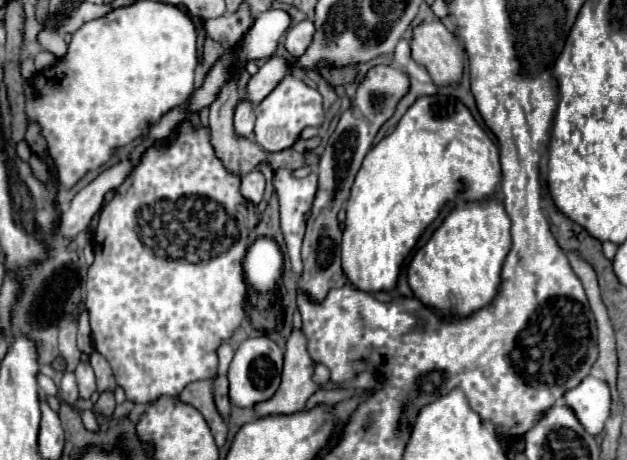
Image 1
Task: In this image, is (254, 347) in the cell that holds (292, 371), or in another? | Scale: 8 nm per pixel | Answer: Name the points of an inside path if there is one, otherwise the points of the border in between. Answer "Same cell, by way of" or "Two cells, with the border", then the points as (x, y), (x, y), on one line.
Two cells, with the border (253, 409), (256, 407), (256, 404), (267, 402), (270, 398), (273, 398), (274, 394), (278, 391), (283, 368), (284, 348)

